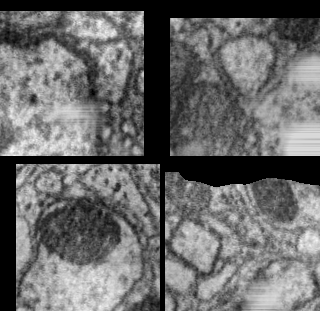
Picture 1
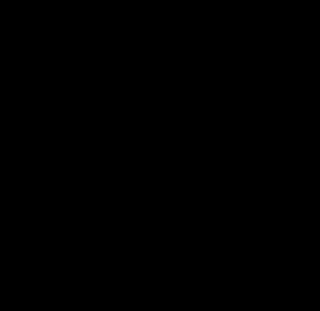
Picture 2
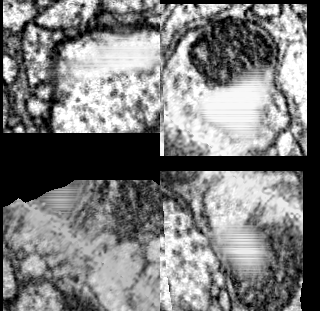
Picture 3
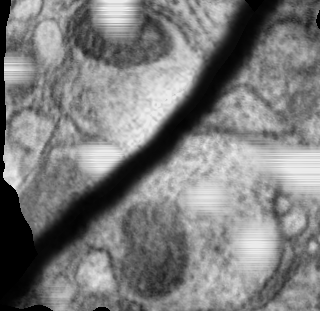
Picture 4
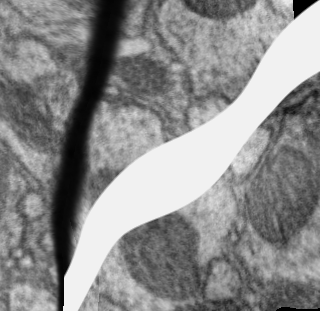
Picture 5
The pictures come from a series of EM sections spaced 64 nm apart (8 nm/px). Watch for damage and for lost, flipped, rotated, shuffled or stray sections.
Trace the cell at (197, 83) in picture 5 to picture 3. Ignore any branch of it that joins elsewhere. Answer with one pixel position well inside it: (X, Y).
(220, 77)

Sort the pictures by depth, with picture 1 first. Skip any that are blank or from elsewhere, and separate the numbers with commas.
1, 3, 4, 5

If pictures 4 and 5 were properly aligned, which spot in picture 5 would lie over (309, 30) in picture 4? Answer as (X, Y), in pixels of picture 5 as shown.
(13, 47)

